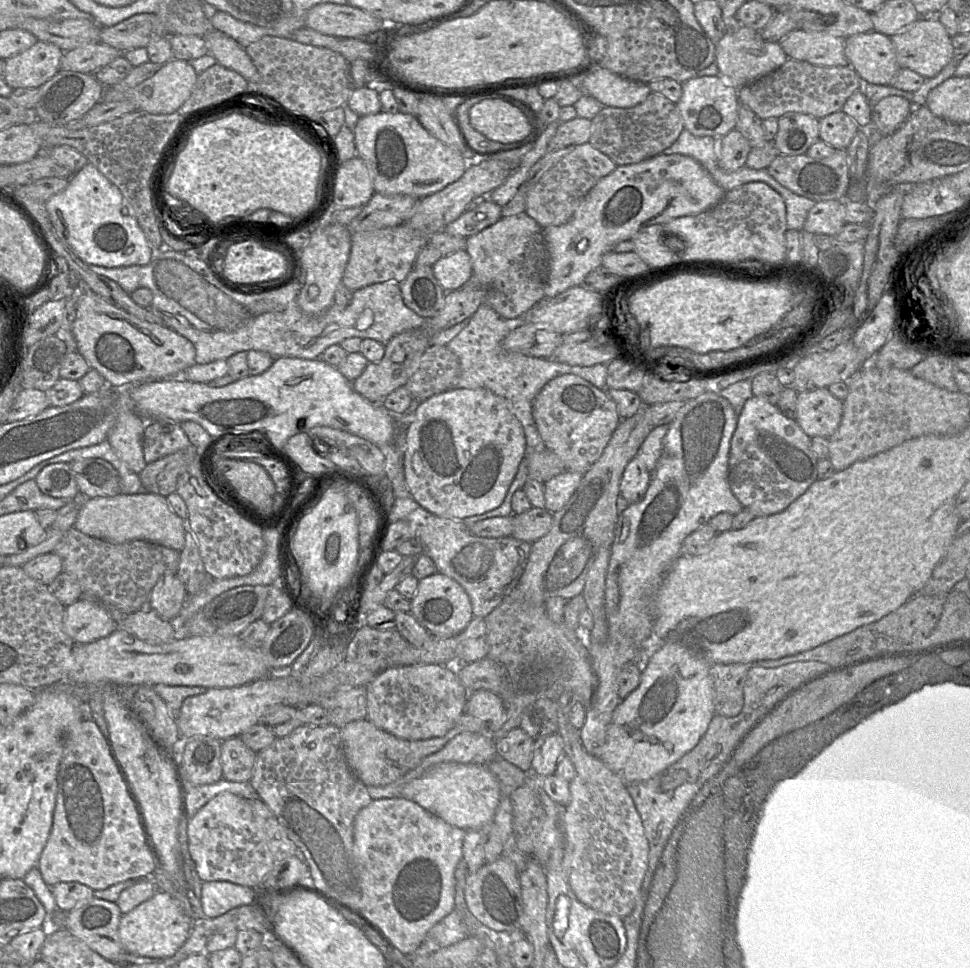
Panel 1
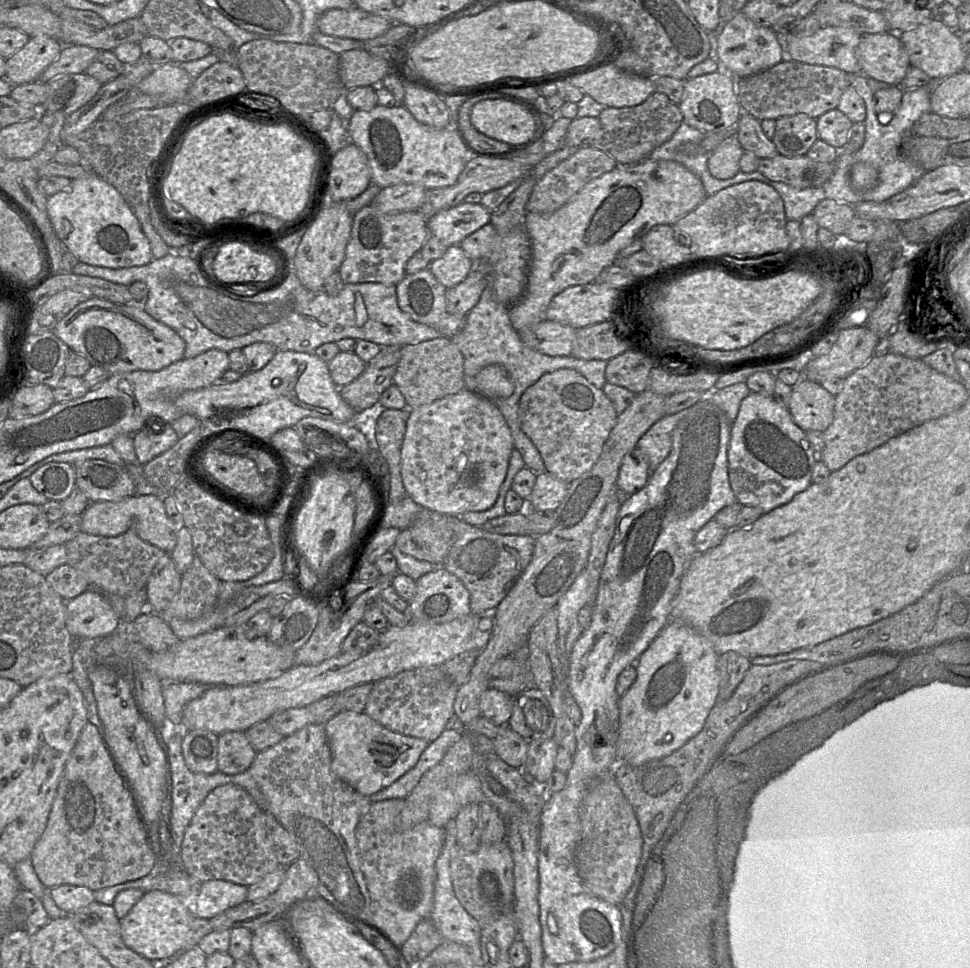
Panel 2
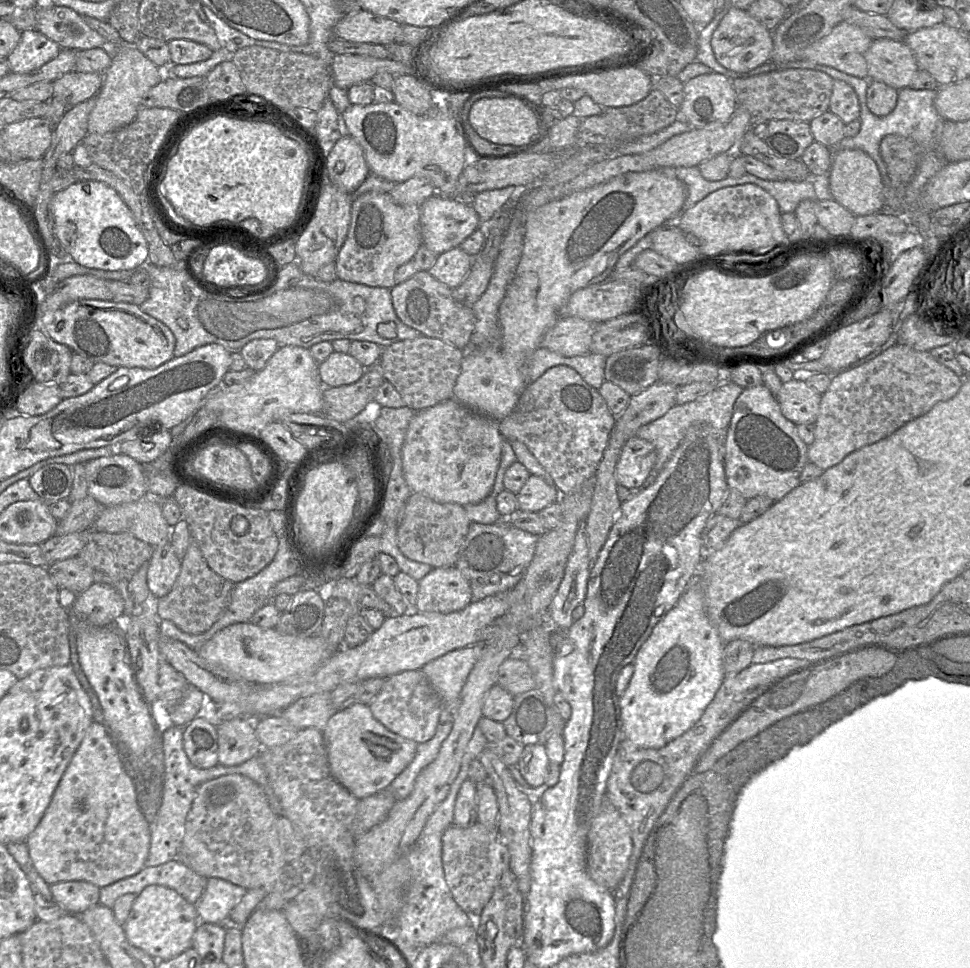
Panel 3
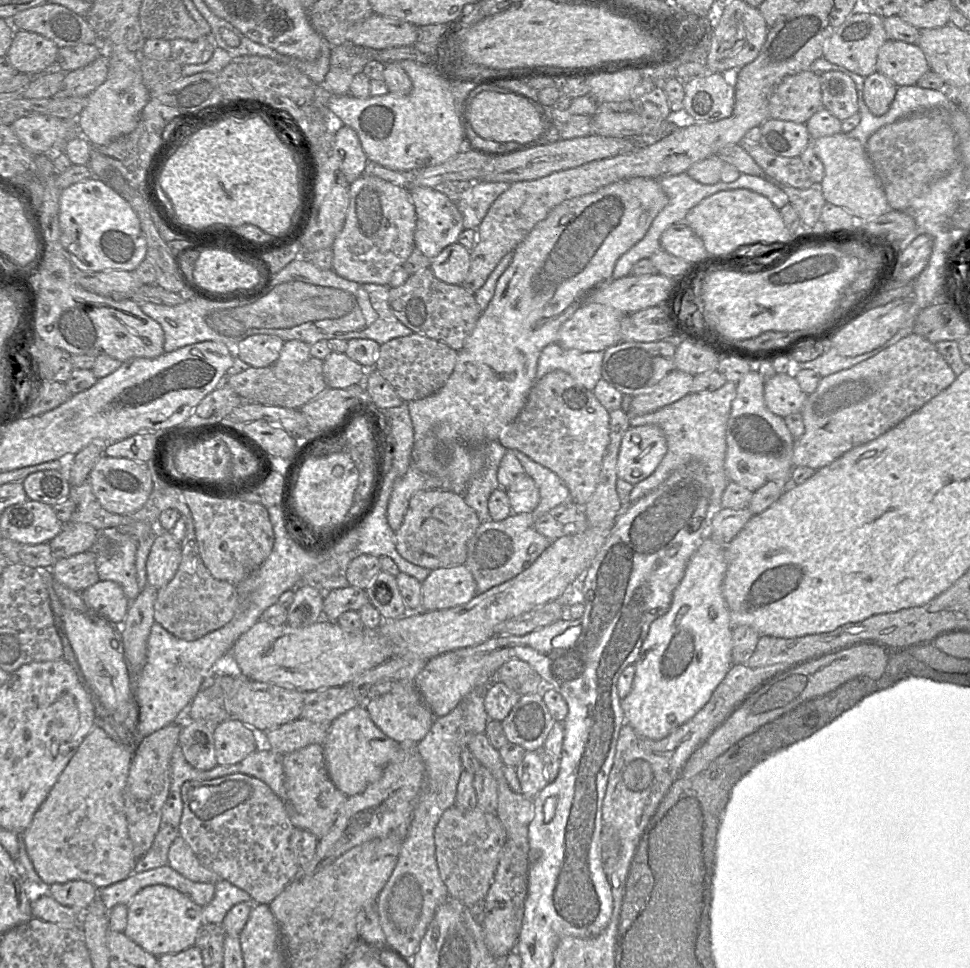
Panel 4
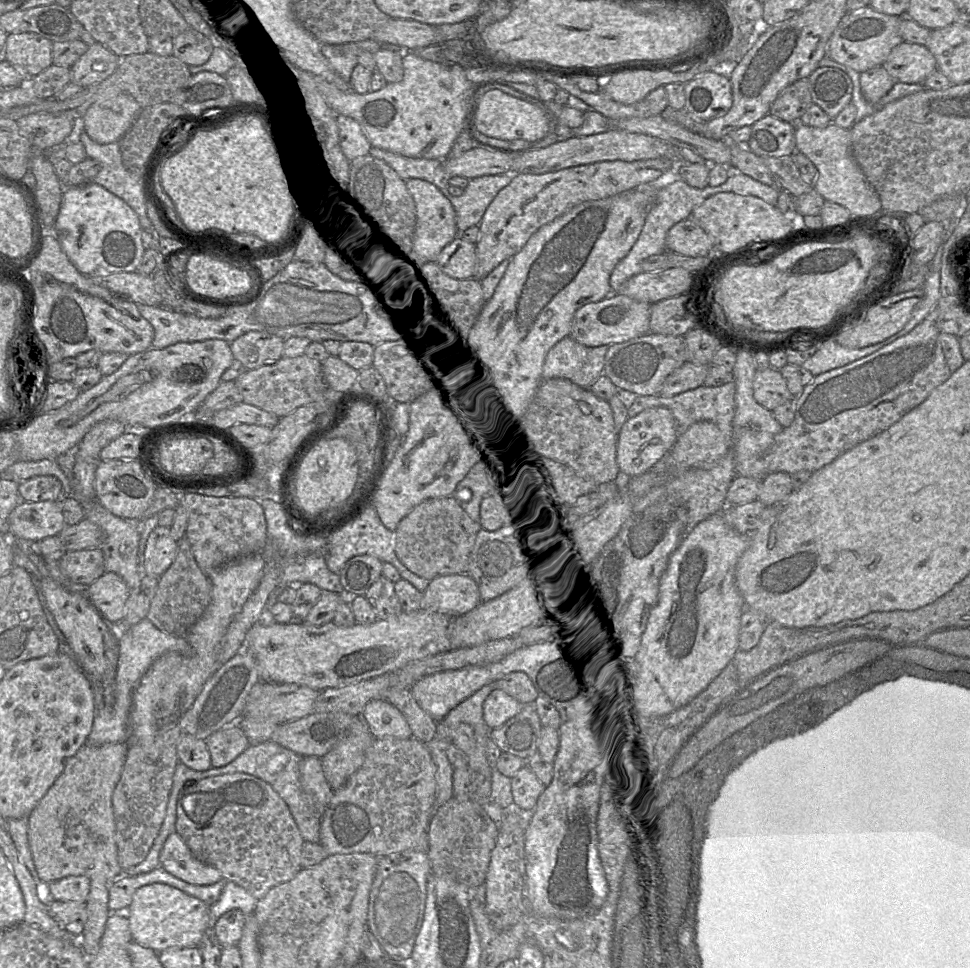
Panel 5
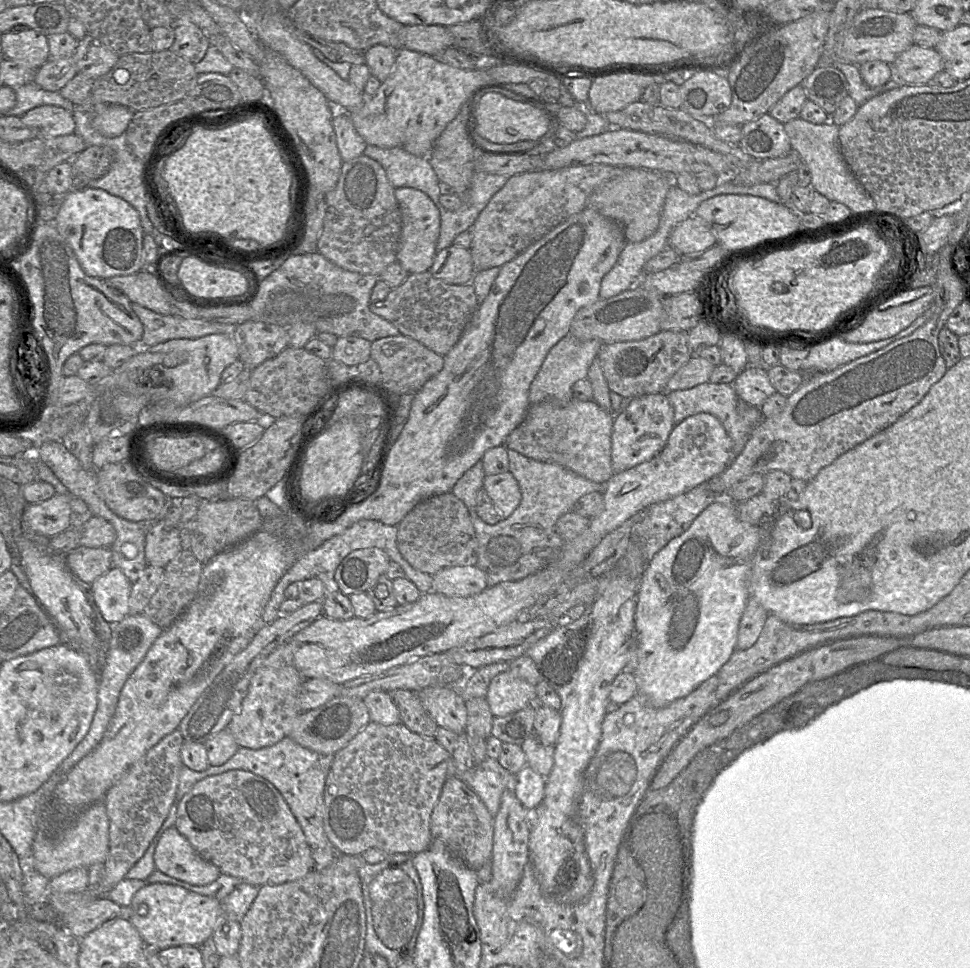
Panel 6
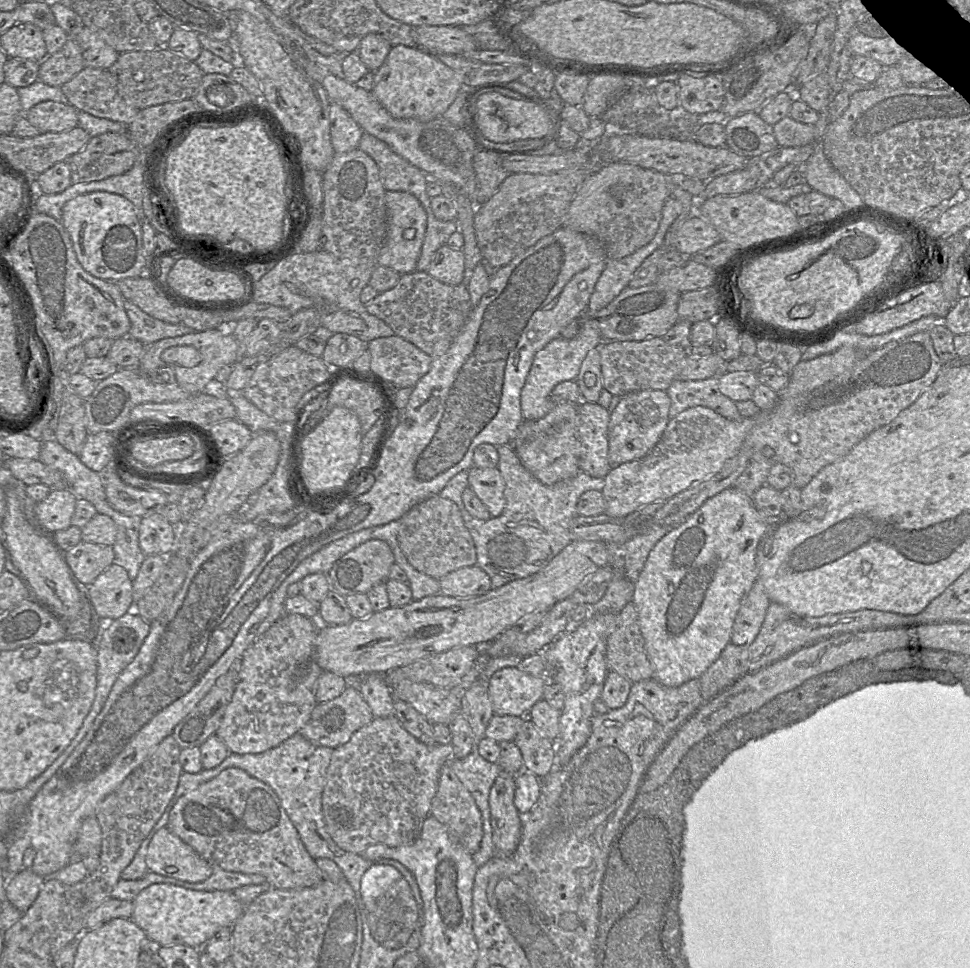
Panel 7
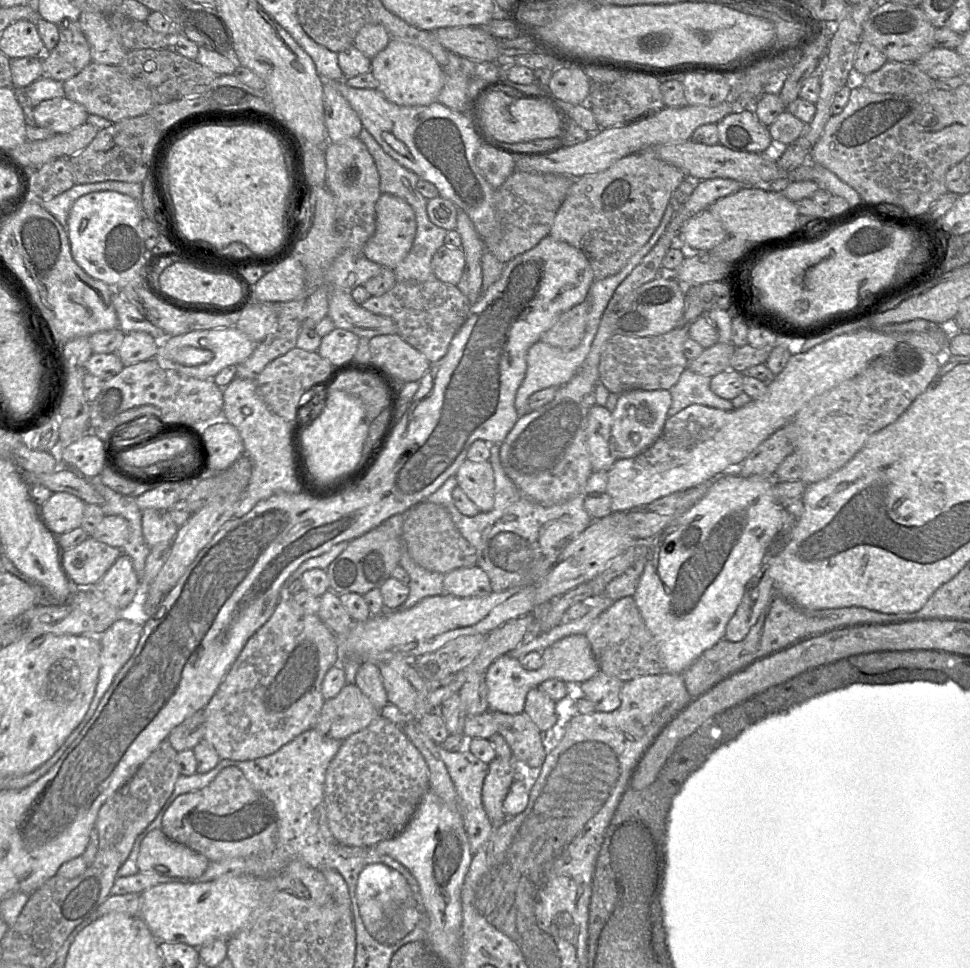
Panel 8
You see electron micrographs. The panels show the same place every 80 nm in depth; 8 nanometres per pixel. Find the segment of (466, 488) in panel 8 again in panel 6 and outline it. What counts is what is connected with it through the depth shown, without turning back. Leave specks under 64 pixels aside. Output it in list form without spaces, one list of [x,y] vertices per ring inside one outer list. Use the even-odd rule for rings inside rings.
[[[510,472],[486,475],[482,489],[491,499],[502,519],[509,517],[521,502],[518,482]]]

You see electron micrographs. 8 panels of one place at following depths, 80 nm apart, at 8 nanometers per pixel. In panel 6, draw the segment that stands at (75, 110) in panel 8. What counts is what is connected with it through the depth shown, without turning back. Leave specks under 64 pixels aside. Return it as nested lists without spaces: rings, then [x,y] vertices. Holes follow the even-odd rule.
[[[42,105],[25,113],[22,122],[31,128],[36,137],[57,137],[74,133],[73,114],[62,107]]]

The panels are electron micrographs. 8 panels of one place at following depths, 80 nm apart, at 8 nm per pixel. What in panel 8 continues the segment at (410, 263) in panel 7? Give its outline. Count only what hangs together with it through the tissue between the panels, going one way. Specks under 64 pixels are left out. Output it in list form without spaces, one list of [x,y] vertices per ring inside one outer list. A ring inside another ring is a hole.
[[[386,193],[381,194],[377,200],[375,213],[375,232],[363,247],[362,254],[370,261],[394,270],[404,260],[413,245],[417,229],[415,213],[406,201]]]

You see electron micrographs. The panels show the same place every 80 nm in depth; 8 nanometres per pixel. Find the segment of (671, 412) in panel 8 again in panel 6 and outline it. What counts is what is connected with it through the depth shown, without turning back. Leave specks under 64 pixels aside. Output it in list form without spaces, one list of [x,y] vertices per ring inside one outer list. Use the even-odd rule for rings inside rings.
[[[706,382],[690,389],[672,391],[667,396],[674,409],[675,425],[698,413],[712,414],[721,422],[733,442],[733,458],[741,453],[753,427],[740,414],[740,399],[732,384]]]

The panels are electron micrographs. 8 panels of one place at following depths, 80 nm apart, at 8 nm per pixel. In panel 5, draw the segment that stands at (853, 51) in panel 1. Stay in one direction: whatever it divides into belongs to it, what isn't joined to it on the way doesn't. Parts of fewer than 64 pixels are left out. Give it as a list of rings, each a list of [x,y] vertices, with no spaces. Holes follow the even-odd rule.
[[[902,42],[889,54],[882,66],[897,81],[922,84],[936,68],[931,51],[920,44]]]

